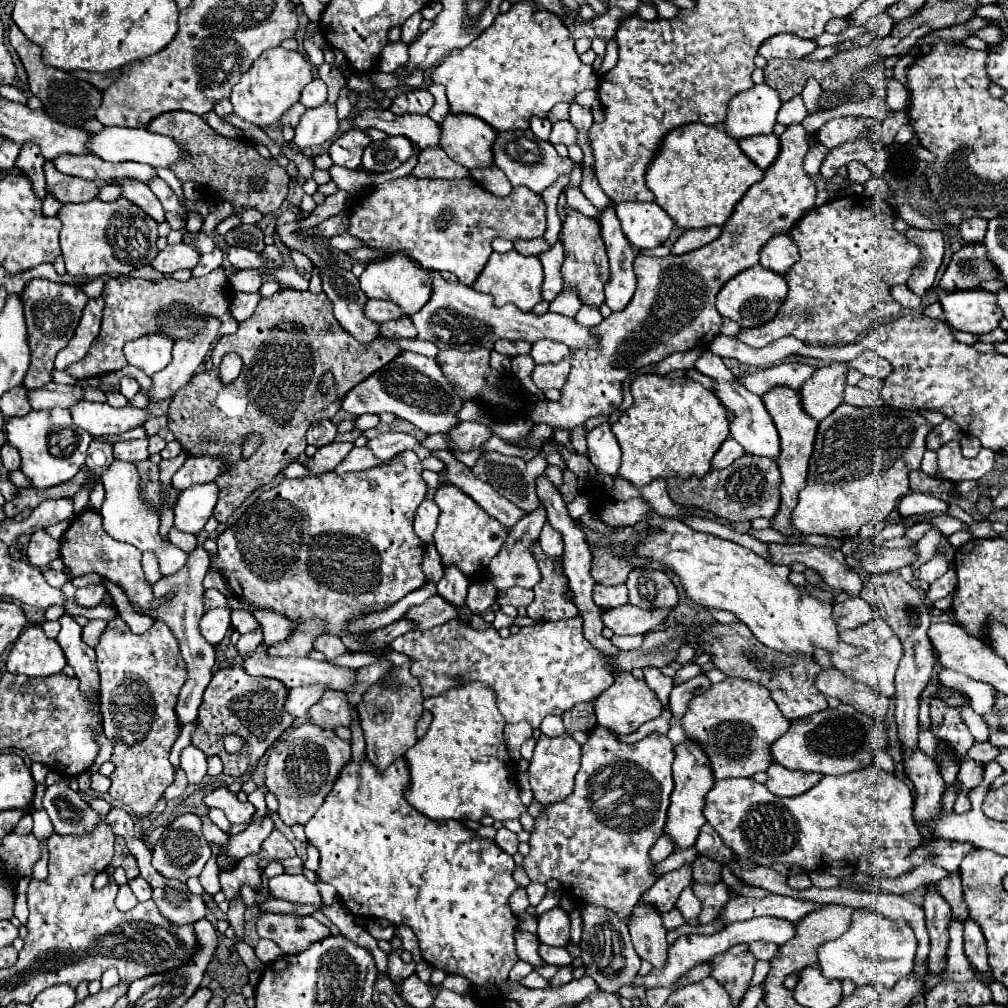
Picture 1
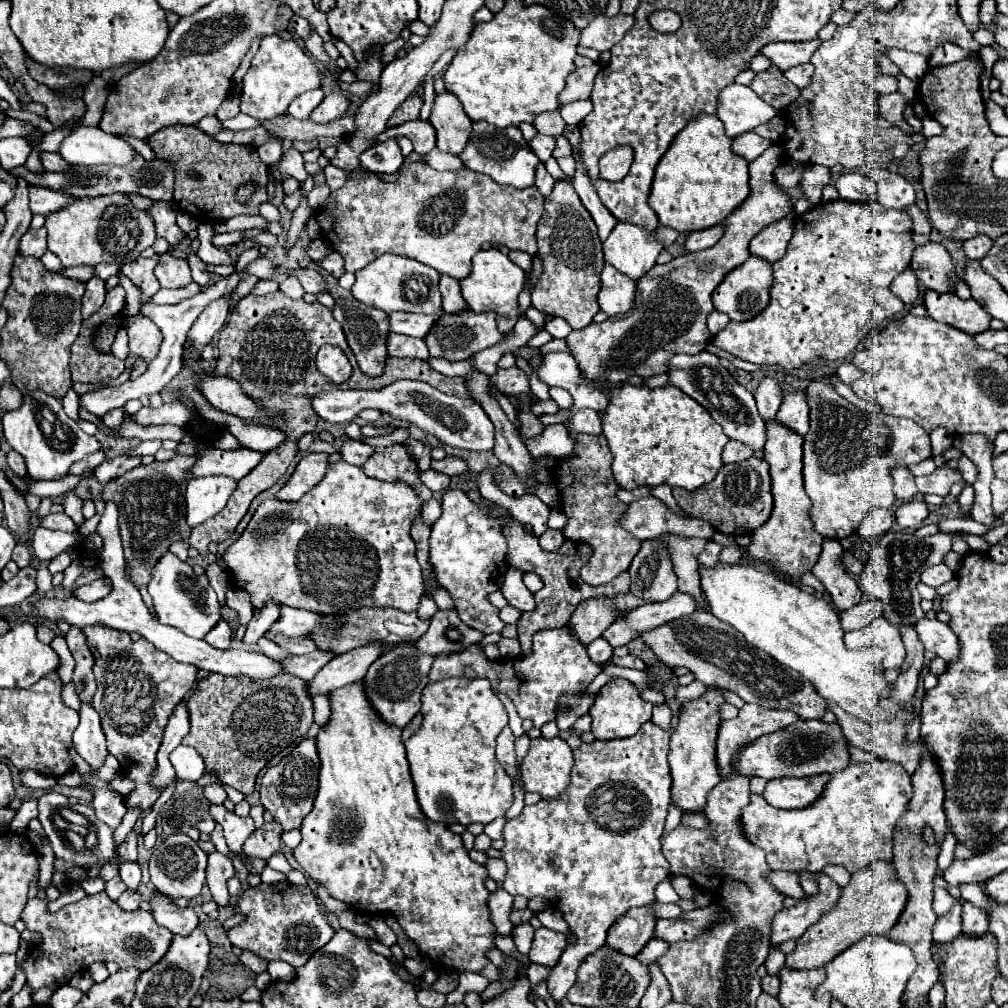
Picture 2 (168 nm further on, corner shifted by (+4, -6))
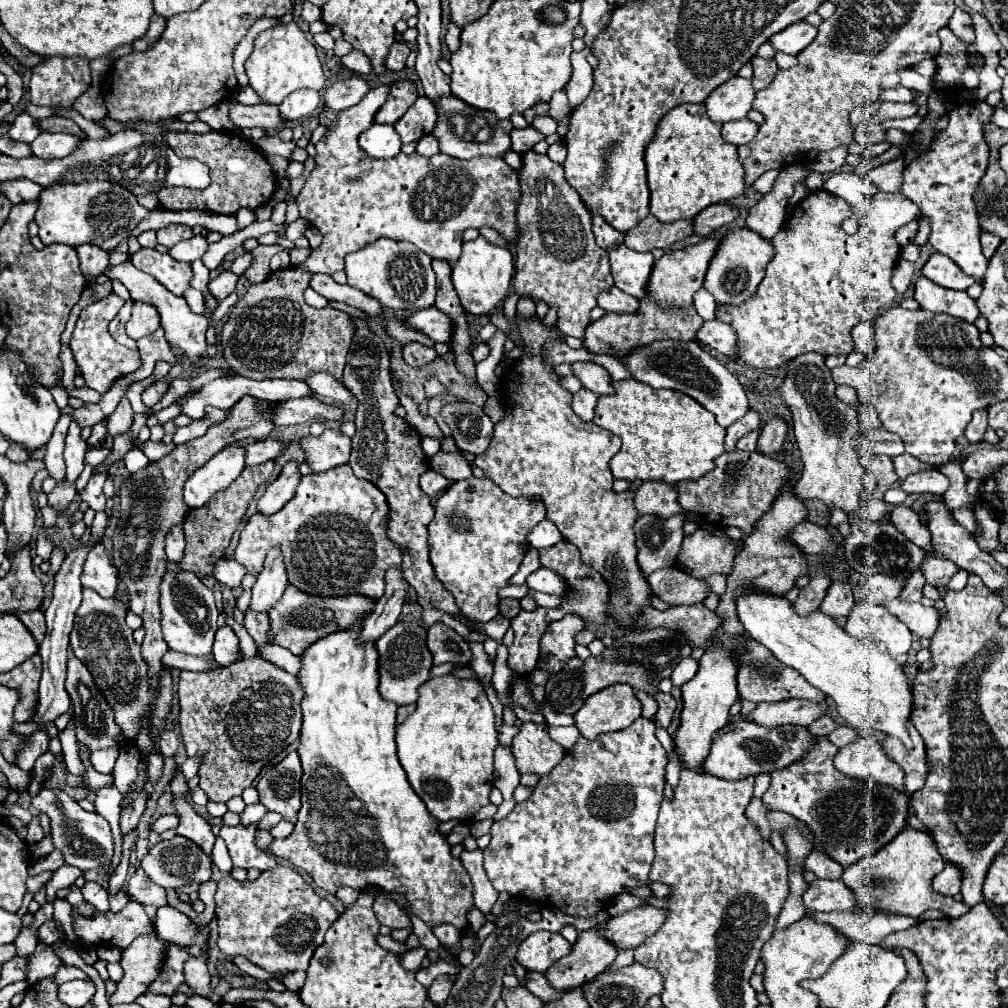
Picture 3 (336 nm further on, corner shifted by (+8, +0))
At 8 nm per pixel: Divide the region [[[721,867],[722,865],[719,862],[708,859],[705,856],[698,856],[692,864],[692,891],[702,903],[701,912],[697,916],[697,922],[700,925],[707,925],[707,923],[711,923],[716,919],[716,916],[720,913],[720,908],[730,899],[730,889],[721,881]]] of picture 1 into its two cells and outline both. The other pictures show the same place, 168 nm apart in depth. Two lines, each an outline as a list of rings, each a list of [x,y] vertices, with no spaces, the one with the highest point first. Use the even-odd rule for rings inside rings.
[[[698,856],[692,864],[692,879],[695,883],[718,883],[722,880],[722,865],[705,856]]]
[[[723,881],[718,883],[692,882],[692,891],[702,903],[701,912],[697,916],[697,922],[700,925],[707,925],[716,919],[720,908],[730,899],[730,889]]]

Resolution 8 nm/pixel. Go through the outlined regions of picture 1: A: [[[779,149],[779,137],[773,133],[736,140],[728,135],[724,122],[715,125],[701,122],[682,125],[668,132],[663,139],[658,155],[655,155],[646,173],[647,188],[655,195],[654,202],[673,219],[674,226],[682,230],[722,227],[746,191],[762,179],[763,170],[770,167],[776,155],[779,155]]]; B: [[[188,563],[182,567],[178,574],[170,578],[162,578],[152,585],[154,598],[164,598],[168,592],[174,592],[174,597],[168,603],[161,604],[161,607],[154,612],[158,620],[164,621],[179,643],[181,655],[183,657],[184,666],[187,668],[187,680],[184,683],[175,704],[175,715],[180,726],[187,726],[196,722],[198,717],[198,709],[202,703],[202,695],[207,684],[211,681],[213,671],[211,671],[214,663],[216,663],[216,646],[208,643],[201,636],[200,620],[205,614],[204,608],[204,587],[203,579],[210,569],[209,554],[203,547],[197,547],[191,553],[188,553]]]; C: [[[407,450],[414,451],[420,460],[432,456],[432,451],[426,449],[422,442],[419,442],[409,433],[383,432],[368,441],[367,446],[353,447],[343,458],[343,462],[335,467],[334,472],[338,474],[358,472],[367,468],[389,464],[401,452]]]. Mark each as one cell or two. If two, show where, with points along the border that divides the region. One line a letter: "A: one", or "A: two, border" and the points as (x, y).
A: two, border (738, 140), (738, 146), (763, 169)
B: one
C: two, border (367, 446), (379, 458), (395, 457)

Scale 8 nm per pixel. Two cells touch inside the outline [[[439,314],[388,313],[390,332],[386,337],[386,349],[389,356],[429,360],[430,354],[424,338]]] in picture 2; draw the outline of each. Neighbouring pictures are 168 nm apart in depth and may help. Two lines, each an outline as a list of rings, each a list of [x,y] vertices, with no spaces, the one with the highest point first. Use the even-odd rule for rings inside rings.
[[[399,311],[388,313],[389,331],[424,339],[439,314],[440,312],[428,315]]]
[[[389,332],[386,337],[389,356],[429,360],[430,354],[424,339]]]

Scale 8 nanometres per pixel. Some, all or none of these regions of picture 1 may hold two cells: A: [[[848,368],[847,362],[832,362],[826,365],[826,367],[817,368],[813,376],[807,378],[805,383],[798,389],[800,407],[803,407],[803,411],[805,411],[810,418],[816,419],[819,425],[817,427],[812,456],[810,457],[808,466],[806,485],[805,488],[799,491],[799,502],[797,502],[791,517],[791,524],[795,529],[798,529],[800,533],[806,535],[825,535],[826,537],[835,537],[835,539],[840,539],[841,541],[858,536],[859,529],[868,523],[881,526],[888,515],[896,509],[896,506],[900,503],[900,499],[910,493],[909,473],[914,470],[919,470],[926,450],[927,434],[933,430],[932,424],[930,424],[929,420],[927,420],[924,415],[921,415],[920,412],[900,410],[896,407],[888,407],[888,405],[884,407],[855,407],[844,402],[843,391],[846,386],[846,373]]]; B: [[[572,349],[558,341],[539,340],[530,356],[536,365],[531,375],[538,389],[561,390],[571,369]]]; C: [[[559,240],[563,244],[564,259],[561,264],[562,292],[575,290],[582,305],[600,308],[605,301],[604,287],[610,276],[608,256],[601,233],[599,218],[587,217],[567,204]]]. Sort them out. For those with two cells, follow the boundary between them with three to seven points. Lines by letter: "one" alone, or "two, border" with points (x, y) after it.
A: two, border (844, 402), (840, 402), (819, 422)
B: two, border (570, 355), (556, 363), (536, 365)
C: one

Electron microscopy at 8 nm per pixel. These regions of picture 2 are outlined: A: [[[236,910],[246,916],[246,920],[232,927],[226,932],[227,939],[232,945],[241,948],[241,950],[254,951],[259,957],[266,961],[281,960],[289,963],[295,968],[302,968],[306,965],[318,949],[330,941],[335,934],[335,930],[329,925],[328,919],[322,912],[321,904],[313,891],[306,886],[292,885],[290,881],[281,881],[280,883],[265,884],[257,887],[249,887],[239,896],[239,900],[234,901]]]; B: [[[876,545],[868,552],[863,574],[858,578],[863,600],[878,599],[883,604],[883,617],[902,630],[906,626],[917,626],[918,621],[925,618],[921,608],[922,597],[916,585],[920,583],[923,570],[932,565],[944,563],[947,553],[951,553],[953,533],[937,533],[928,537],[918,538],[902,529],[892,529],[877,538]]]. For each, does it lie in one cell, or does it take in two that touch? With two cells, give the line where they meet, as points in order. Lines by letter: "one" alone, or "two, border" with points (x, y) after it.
A: one
B: one

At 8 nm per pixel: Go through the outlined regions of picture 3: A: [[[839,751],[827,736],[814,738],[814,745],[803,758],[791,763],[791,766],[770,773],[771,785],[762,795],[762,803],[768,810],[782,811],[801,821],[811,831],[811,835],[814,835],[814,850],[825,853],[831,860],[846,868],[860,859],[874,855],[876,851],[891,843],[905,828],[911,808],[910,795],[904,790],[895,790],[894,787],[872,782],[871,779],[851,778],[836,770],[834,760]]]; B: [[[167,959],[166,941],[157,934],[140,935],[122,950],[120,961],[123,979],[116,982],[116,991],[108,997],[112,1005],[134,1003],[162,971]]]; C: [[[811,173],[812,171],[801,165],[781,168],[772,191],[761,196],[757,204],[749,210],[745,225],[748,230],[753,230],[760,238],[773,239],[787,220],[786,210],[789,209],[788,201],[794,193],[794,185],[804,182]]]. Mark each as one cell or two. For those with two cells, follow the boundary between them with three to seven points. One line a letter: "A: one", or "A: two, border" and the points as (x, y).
A: one
B: one
C: one

